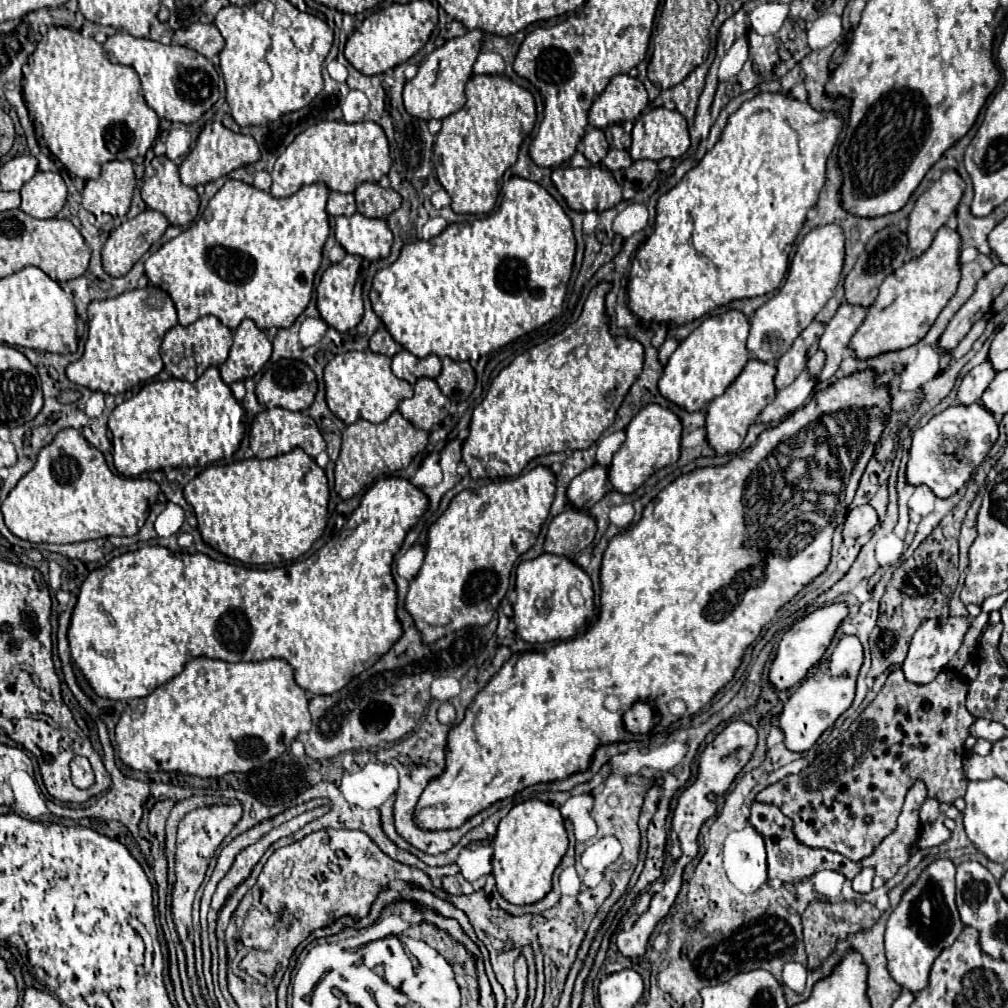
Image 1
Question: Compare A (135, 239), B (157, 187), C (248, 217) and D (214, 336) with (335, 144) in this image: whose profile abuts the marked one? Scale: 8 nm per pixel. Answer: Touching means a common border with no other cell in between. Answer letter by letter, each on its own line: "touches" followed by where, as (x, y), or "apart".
A: apart
B: apart
C: touches (299, 189)
D: apart

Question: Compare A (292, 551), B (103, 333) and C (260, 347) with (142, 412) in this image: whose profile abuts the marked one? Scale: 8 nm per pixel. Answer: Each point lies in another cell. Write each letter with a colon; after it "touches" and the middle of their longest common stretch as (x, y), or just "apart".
A: touches (211, 464)
B: touches (143, 383)
C: touches (221, 377)

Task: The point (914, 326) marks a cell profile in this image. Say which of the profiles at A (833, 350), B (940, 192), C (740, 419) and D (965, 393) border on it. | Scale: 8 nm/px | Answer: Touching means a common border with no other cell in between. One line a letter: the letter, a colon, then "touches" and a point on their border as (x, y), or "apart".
A: touches (855, 331)
B: touches (928, 246)
C: apart
D: apart

